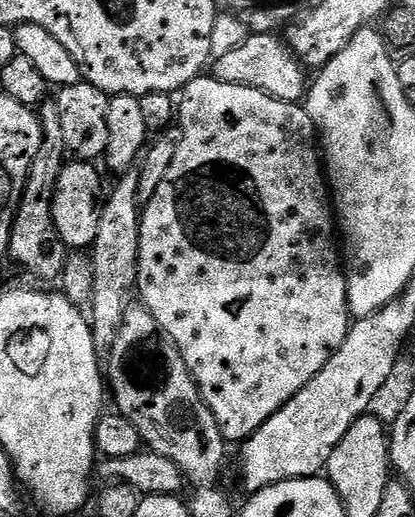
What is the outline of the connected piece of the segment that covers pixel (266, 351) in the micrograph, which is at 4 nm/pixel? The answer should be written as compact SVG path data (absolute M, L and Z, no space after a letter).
M201 75L195 77L188 85L185 85L179 94L178 125L179 121L180 133L178 132L174 163L170 163L170 171L166 171L166 179L162 179L162 183L158 183L158 191L154 191L154 195L143 206L140 214L140 258L138 259L136 287L139 300L144 308L150 311L150 315L154 315L161 334L166 335L167 340L173 341L178 347L182 359L186 359L186 367L190 371L192 378L196 380L196 386L200 388L202 399L206 403L206 407L210 407L210 411L222 431L225 442L232 443L232 441L237 441L237 443L243 443L254 435L254 431L258 431L258 427L262 427L262 423L266 423L266 419L270 419L270 415L274 415L283 405L290 403L290 399L294 399L294 395L298 395L298 391L302 391L302 387L306 387L306 383L310 383L310 379L314 379L314 375L318 375L318 371L322 371L322 367L326 367L326 363L330 363L330 355L334 355L334 351L338 351L338 347L342 347L342 343L348 334L350 328L348 278L345 266L342 264L342 253L338 248L338 229L334 224L334 205L330 200L330 190L326 184L326 173L322 168L322 157L317 149L318 134L312 126L310 115L303 104L279 101L273 97L268 97L261 89L251 89L245 85L235 85L234 83L222 83L217 77Z

